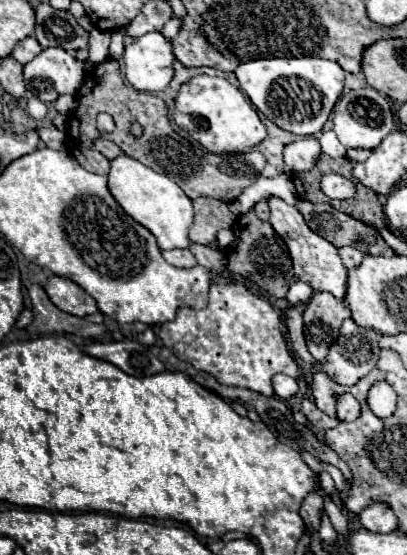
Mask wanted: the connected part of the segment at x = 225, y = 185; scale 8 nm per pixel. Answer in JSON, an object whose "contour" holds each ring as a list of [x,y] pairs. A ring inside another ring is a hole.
{"contour":[[[109,58],[93,68],[89,74],[89,80],[83,82],[79,94],[79,106],[73,112],[69,120],[69,140],[77,146],[79,138],[87,142],[93,138],[107,138],[115,142],[127,156],[139,160],[141,164],[153,168],[155,172],[167,174],[191,200],[199,196],[211,196],[223,202],[233,202],[243,188],[253,184],[263,166],[265,166],[265,156],[261,152],[247,152],[247,154],[211,154],[203,148],[193,146],[185,136],[173,130],[169,122],[169,110],[167,104],[149,92],[139,92],[133,90],[133,86],[125,84],[121,78],[119,62],[115,58]],[[107,112],[115,120],[115,130],[113,132],[99,132],[97,130],[97,114]],[[137,122],[143,126],[141,136],[133,136],[129,132],[131,124]]]}

